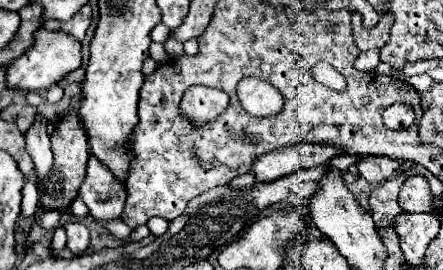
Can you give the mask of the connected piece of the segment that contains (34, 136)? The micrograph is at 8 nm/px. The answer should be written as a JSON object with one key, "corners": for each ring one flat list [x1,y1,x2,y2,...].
{"corners":[[36,119,36,123,26,131,26,151,34,161,36,185,40,185,40,181,44,179,44,175,50,171,50,167,54,163,46,121]]}

